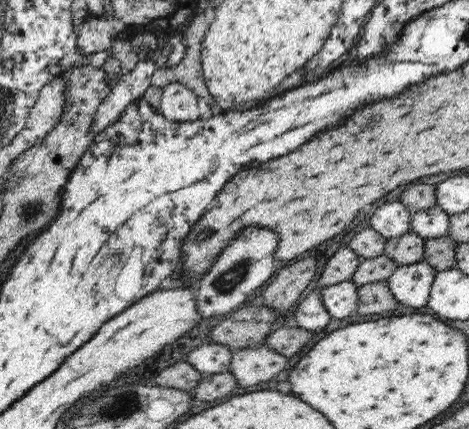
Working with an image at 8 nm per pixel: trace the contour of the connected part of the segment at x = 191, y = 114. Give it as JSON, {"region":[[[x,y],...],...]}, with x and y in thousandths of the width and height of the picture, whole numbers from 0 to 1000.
{"region":[[[369,189],[345,205],[345,235],[339,259],[365,284],[403,284],[429,275],[424,233],[407,207],[384,189]]]}

